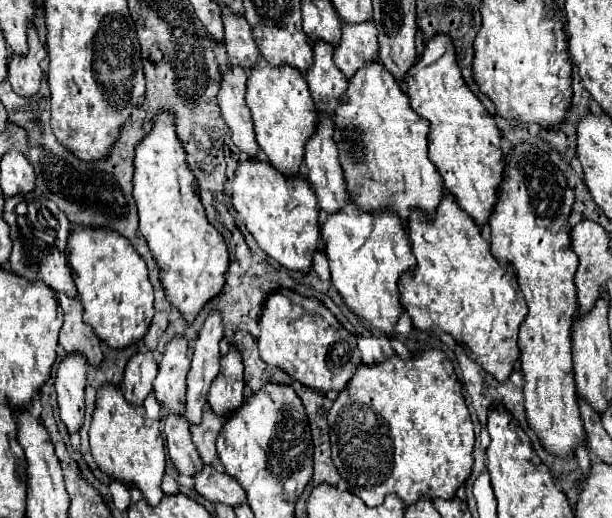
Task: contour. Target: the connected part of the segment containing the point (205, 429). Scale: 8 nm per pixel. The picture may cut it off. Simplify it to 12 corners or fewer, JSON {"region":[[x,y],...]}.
{"region":[[204,410],[190,426],[192,442],[206,464],[218,464],[216,436],[224,418]]}

